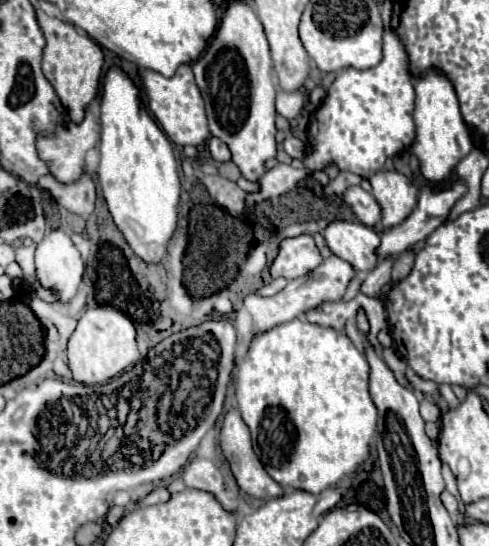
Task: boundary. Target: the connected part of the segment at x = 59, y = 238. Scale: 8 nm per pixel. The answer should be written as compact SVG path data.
M63 229L49 231L35 251L35 275L45 289L57 291L57 303L67 305L85 273L85 263Z

